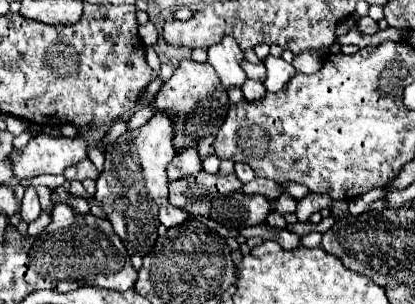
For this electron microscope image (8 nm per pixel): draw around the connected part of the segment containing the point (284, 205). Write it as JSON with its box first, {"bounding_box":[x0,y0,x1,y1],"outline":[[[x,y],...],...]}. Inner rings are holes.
{"bounding_box":[275,194,295,216],"outline":[[[281,194],[277,200],[275,200],[275,212],[279,212],[281,216],[289,214],[289,212],[295,212],[295,200],[289,196],[289,194]]]}

